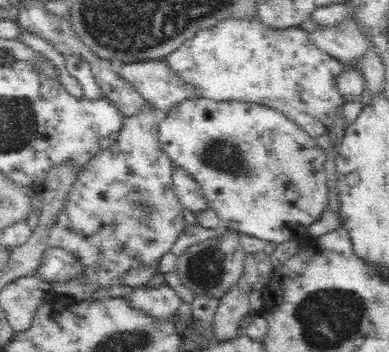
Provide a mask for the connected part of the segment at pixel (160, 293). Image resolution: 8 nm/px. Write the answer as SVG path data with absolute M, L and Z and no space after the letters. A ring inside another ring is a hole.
M166 282L158 287L147 284L133 287L130 295L132 306L151 312L157 317L172 317L181 305L178 293Z

